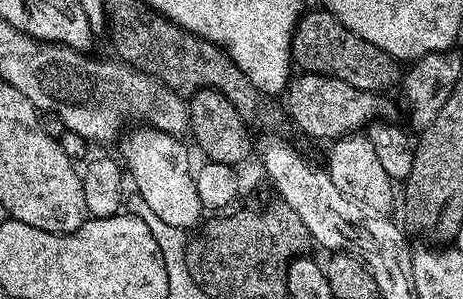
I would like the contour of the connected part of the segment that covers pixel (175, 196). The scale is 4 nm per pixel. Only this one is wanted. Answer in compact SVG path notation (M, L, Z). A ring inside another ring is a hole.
M138 126L135 129L130 137L125 137L126 145L122 148L126 155L124 164L128 169L129 179L130 176L134 179L133 191L142 196L150 209L163 222L168 222L168 226L183 230L194 227L197 229L203 223L204 209L197 193L195 169L190 169L189 150L182 146L183 141L179 137L167 132L160 132L149 126Z

